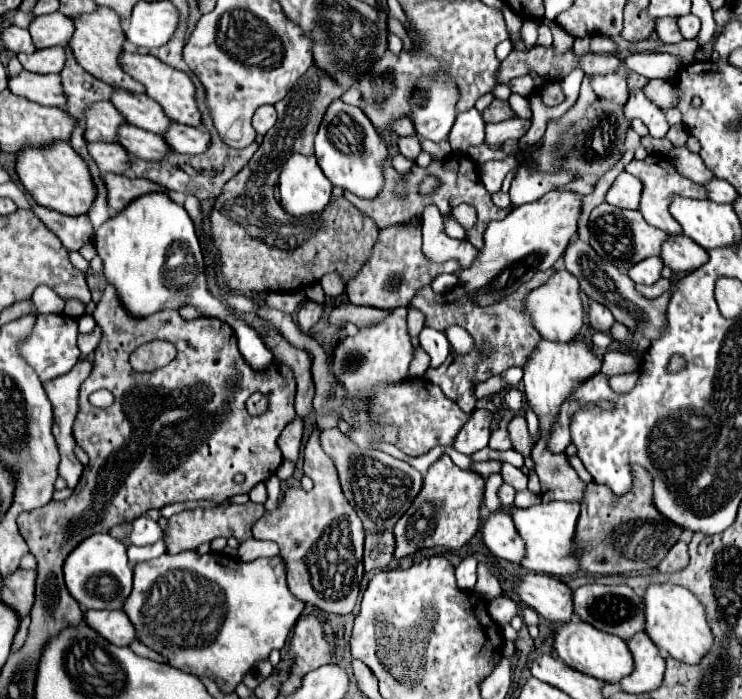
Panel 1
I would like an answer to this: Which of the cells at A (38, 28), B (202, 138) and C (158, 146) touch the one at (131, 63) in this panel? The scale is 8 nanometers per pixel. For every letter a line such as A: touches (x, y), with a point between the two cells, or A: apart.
A: apart
B: touches (185, 124)
C: apart

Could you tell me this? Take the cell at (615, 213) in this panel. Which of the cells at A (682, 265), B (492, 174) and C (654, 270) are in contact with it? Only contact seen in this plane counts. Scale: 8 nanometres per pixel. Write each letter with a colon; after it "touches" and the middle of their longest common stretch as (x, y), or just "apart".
A: touches (661, 245)
B: apart
C: touches (641, 261)

